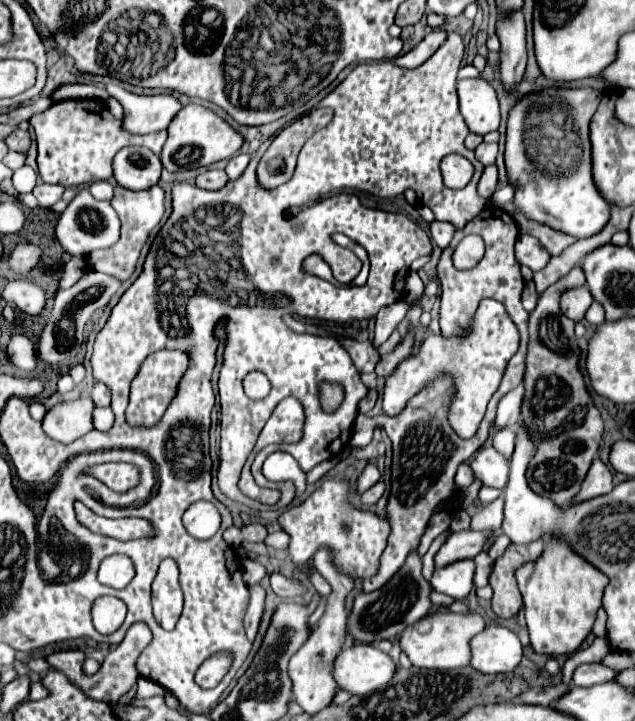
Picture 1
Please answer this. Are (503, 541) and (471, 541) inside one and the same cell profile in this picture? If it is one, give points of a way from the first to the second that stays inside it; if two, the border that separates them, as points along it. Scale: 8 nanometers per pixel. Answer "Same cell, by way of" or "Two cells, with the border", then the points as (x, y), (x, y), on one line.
Two cells, with the border (486, 551), (486, 549), (488, 549), (488, 547), (494, 542), (494, 539), (496, 539), (497, 532)

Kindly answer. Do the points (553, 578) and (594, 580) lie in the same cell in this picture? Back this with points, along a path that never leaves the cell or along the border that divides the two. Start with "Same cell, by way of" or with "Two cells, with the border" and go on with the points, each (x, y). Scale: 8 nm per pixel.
Same cell, by way of (574, 576)

